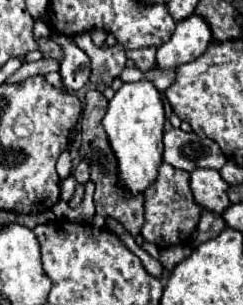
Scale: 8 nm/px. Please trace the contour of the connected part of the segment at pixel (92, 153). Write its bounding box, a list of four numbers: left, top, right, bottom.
[80,90,144,238]

